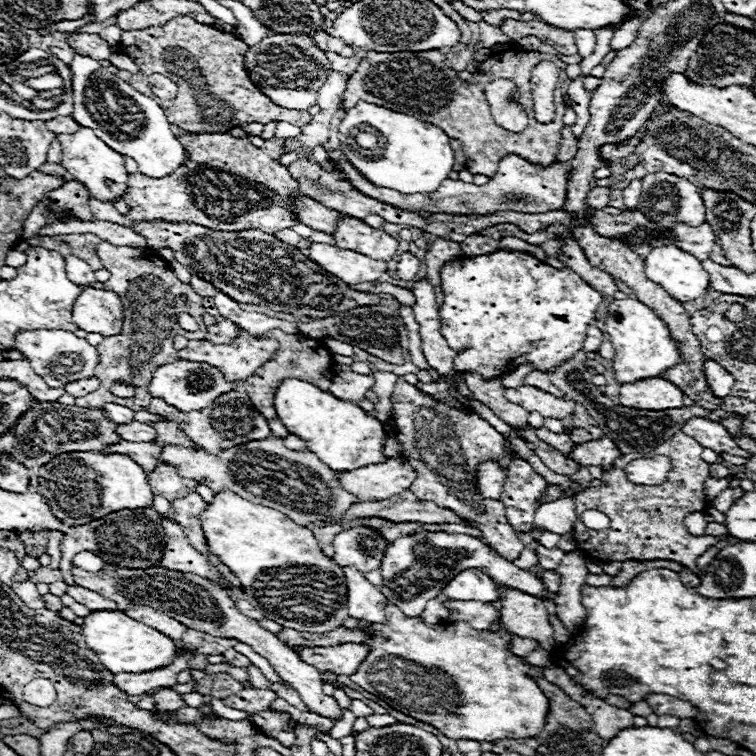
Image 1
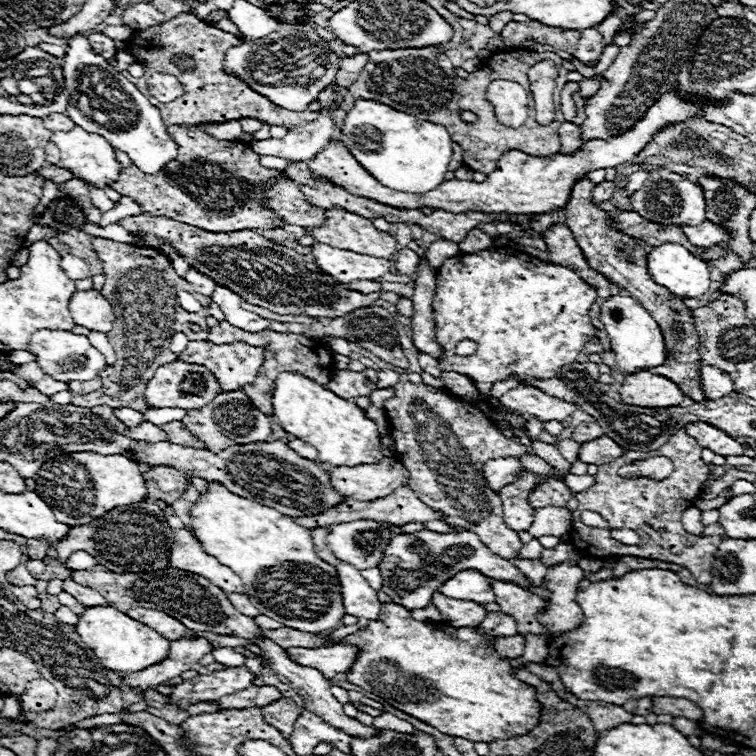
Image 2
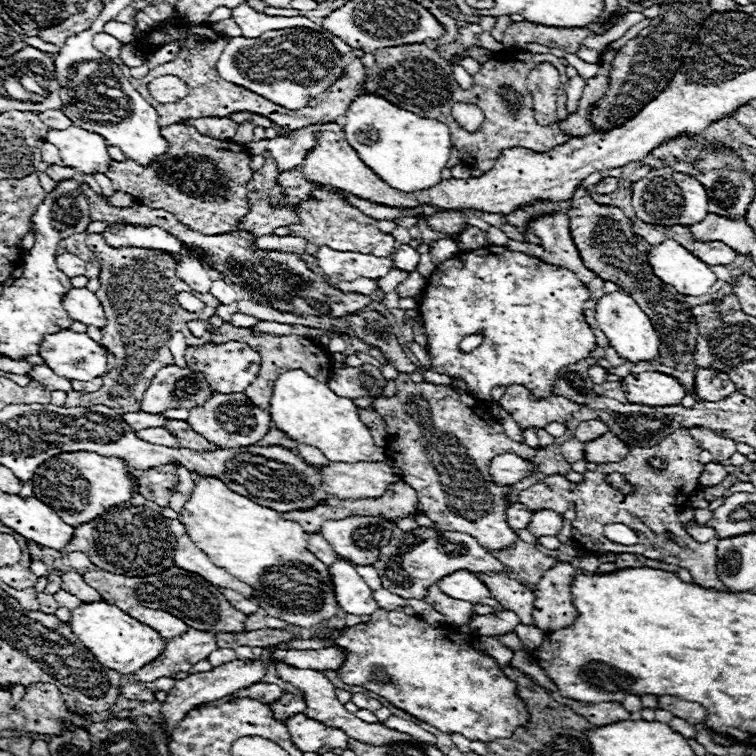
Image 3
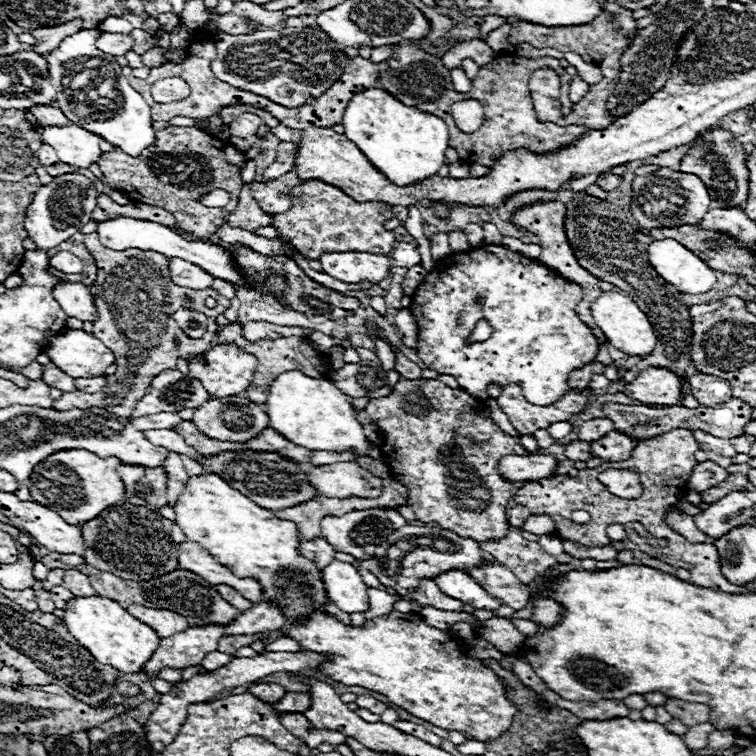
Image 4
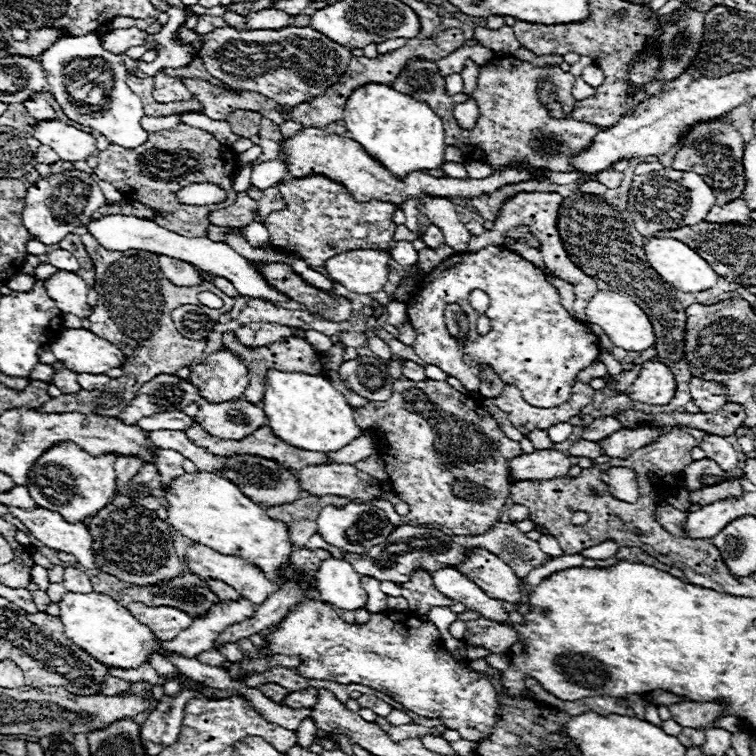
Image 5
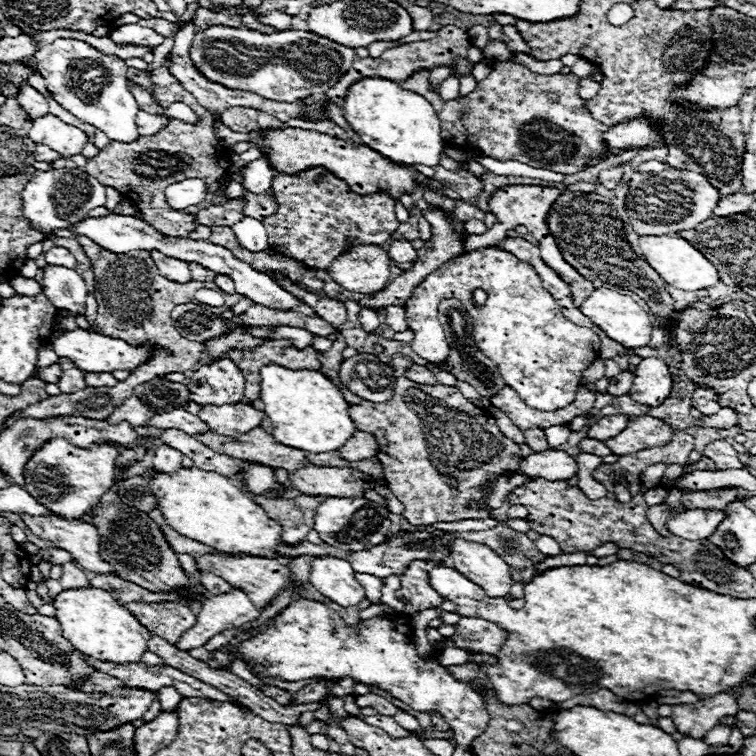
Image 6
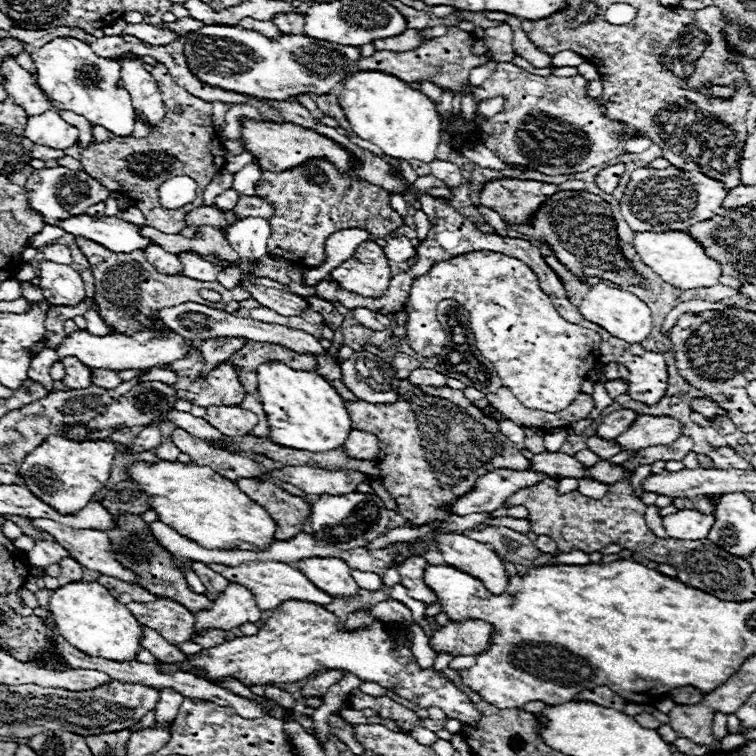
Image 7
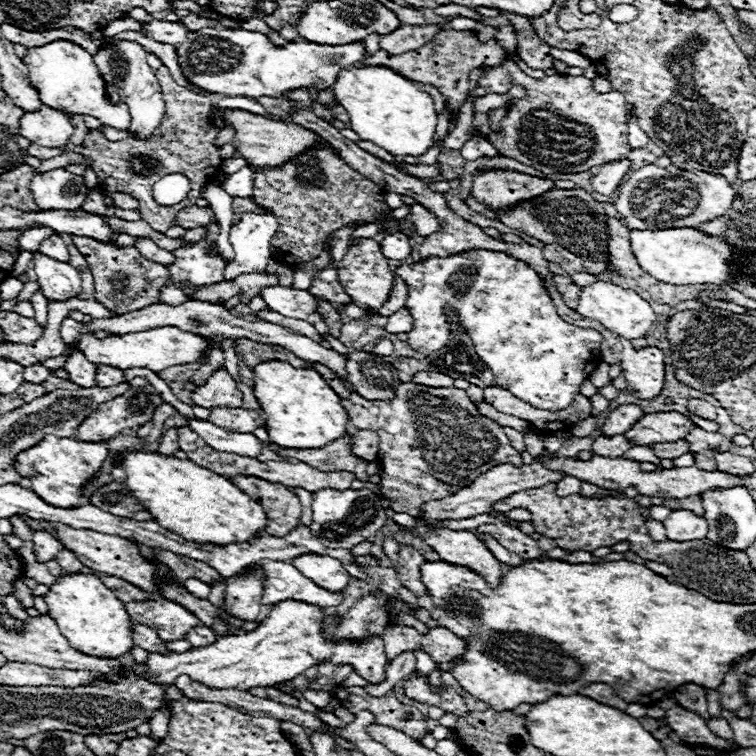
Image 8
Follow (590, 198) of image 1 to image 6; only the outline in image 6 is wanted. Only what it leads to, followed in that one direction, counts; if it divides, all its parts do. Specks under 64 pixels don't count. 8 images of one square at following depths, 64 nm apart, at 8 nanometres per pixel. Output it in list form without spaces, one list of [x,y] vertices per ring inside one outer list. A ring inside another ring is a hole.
[[[614,166],[614,168],[606,168],[606,170],[602,170],[600,174],[598,174],[598,182],[604,186],[604,188],[616,188],[618,186],[618,182],[622,180],[622,174],[624,174],[624,170],[622,170],[622,166]]]

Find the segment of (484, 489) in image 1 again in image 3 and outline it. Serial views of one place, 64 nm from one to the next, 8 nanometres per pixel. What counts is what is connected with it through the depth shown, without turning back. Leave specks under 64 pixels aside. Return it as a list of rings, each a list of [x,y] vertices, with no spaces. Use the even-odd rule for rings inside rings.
[[[516,454],[496,456],[490,464],[490,476],[492,480],[496,480],[496,484],[516,484],[532,470],[534,470],[534,464]]]

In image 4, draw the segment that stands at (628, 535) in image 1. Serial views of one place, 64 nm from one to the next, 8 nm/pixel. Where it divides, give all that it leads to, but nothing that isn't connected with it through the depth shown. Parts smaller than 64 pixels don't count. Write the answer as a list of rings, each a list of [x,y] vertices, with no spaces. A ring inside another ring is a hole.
[[[676,428],[672,432],[666,432],[664,436],[658,436],[654,440],[640,442],[628,460],[622,462],[612,462],[614,470],[634,470],[640,476],[642,484],[642,496],[636,500],[624,500],[606,490],[606,486],[598,480],[598,474],[606,470],[604,462],[598,468],[584,468],[580,470],[578,478],[570,476],[550,476],[542,478],[538,482],[526,482],[522,488],[516,490],[514,500],[516,504],[524,504],[532,514],[550,514],[556,520],[556,534],[564,536],[572,542],[578,542],[582,546],[608,546],[614,544],[616,550],[640,550],[646,552],[652,558],[658,558],[666,564],[672,564],[676,568],[686,568],[692,578],[690,582],[696,586],[712,588],[718,592],[728,592],[728,594],[752,594],[752,586],[734,586],[730,584],[722,572],[720,572],[720,558],[718,550],[712,542],[704,544],[692,544],[678,532],[674,532],[666,524],[666,512],[676,506],[680,500],[684,500],[690,484],[690,476],[694,468],[698,466],[694,454],[700,450],[698,442],[694,440],[692,432],[686,428]],[[574,510],[588,510],[592,514],[592,520],[586,524],[574,524],[570,520],[570,512]],[[610,524],[622,524],[630,540],[624,542],[612,542],[606,536],[606,526]]]

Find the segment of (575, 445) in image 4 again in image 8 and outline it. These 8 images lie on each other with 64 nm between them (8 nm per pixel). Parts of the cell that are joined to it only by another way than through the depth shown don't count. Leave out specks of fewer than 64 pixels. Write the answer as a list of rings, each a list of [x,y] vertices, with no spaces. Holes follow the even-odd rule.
[[[598,436],[598,438],[594,438],[594,444],[592,444],[592,452],[598,456],[604,456],[604,458],[622,456],[628,448],[632,448],[632,444],[628,444],[624,436],[612,436],[612,438]]]

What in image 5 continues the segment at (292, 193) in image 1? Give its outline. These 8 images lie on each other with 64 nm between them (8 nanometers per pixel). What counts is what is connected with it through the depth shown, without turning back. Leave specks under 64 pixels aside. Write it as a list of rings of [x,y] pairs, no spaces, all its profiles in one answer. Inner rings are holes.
[[[174,126],[172,130],[150,134],[148,142],[134,150],[110,144],[108,150],[98,154],[98,168],[94,170],[94,174],[100,180],[114,184],[122,194],[126,194],[126,198],[160,210],[164,216],[156,218],[156,224],[176,234],[192,238],[192,236],[208,236],[210,226],[208,214],[212,210],[218,210],[218,206],[180,204],[174,192],[178,192],[188,184],[208,182],[226,188],[228,200],[220,206],[230,206],[236,200],[236,192],[232,188],[236,164],[238,164],[236,154],[228,152],[228,146],[220,144],[210,132],[194,126]],[[172,214],[188,214],[188,216],[172,216]]]

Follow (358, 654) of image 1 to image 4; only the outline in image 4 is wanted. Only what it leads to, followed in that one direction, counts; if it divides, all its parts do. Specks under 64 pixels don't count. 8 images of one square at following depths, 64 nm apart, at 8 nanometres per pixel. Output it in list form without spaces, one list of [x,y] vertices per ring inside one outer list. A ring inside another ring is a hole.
[[[268,652],[268,654],[260,654],[256,658],[234,658],[232,662],[228,662],[226,666],[222,666],[222,668],[218,668],[214,672],[196,674],[186,682],[178,682],[168,694],[162,696],[158,708],[152,712],[152,716],[144,724],[146,734],[148,734],[148,742],[152,744],[152,748],[156,752],[162,752],[164,746],[168,746],[176,738],[180,726],[186,720],[186,708],[190,704],[198,704],[198,702],[204,702],[204,700],[214,700],[222,692],[232,692],[238,686],[258,682],[260,678],[272,674],[272,672],[280,672],[280,670],[284,670],[284,672],[314,670],[324,662],[328,662],[328,654],[318,654],[318,652]]]

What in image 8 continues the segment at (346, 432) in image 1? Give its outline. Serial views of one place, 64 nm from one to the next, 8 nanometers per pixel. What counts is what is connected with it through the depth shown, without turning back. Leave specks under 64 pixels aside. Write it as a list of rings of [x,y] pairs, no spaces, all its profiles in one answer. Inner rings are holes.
[[[282,360],[262,362],[254,368],[254,396],[264,410],[270,442],[282,448],[324,448],[348,432],[348,412],[340,396],[314,368],[302,370]]]

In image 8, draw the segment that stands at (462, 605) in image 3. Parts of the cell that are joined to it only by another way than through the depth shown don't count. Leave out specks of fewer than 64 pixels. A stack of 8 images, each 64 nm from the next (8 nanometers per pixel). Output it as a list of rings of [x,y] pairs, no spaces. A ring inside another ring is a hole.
[[[404,548],[398,554],[398,568],[396,568],[396,572],[400,574],[398,580],[414,596],[428,596],[428,590],[420,580],[420,564],[422,562],[424,562],[424,556],[420,552],[416,552],[414,548]]]

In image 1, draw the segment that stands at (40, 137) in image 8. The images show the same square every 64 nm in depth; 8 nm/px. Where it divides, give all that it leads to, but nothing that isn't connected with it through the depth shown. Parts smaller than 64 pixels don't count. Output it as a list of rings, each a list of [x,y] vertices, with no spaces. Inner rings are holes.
[[[80,128],[78,132],[74,134],[58,134],[56,136],[62,144],[62,166],[72,174],[72,178],[80,180],[90,196],[102,200],[102,202],[108,202],[108,200],[114,200],[114,198],[120,198],[126,194],[126,188],[128,188],[128,172],[126,172],[126,166],[124,166],[124,158],[114,152],[112,148],[108,148],[92,130],[88,128]],[[112,184],[112,188],[110,188]],[[118,186],[118,194],[116,194],[116,188]],[[122,192],[122,194],[120,194]]]

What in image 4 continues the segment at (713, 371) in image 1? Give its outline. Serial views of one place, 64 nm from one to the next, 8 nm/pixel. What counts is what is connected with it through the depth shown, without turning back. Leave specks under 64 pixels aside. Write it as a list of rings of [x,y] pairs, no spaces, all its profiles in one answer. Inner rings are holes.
[[[696,372],[688,378],[688,384],[690,384],[692,394],[696,396],[696,400],[702,406],[722,404],[732,398],[732,386],[728,384],[728,380],[718,378],[718,376],[708,376],[708,374]]]

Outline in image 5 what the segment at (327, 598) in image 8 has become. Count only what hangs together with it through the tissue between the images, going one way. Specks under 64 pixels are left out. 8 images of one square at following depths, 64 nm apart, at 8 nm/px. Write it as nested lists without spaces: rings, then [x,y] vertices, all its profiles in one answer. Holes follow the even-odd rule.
[[[192,544],[186,548],[184,564],[190,572],[198,574],[204,580],[222,580],[228,586],[236,588],[252,604],[262,604],[272,592],[278,590],[276,584],[268,582],[264,574],[244,560],[234,556],[222,556],[206,546]]]

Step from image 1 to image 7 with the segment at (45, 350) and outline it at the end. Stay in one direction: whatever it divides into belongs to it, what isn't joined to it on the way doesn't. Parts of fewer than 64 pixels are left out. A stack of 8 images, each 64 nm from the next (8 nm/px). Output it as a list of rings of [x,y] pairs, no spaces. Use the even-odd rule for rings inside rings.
[[[76,330],[72,336],[66,336],[56,350],[60,360],[66,356],[76,356],[84,366],[98,370],[98,368],[108,368],[108,370],[142,370],[142,368],[154,368],[154,366],[164,366],[168,362],[174,362],[178,358],[184,358],[186,348],[194,344],[192,340],[186,340],[172,332],[170,336],[160,336],[156,332],[142,332],[136,336],[122,336],[122,334],[108,334],[108,336],[94,336],[86,330]]]

